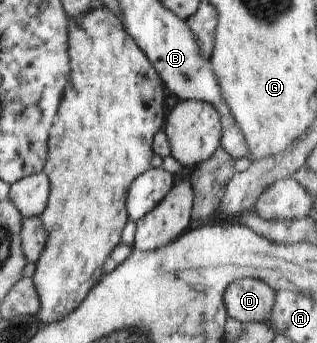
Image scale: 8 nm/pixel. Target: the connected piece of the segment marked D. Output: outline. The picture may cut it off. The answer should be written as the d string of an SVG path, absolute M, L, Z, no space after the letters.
M241 278L227 286L224 304L228 317L243 322L269 321L273 309L275 290L265 282Z

